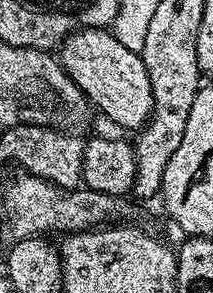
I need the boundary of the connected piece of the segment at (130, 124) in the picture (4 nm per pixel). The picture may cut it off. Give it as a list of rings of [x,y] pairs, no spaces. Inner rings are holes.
[[[84,28],[69,35],[57,51],[58,61],[63,70],[81,88],[96,111],[99,110],[115,126],[123,130],[138,132],[146,126],[153,112],[153,88],[149,84],[149,72],[143,63],[142,53],[125,48],[121,40],[117,40],[114,33],[107,28]]]

